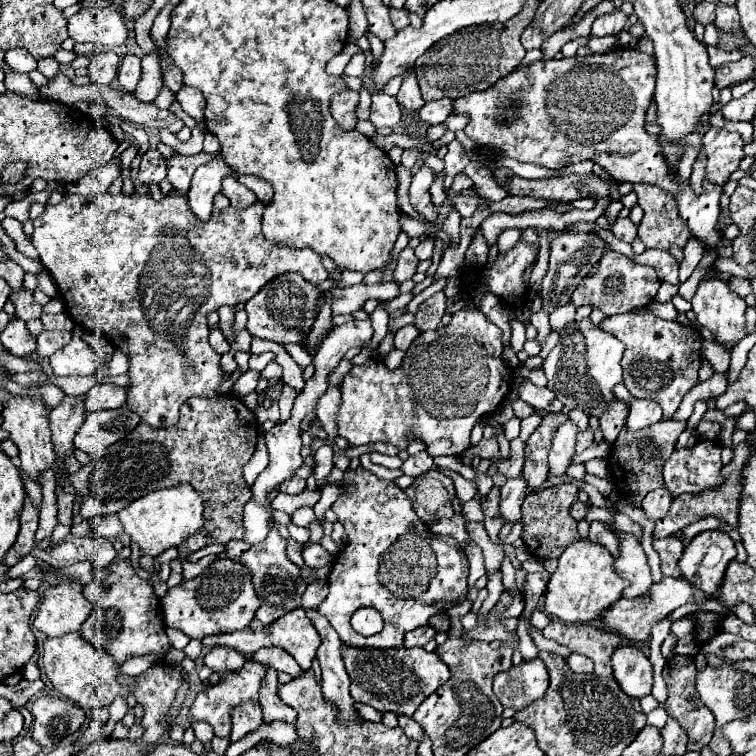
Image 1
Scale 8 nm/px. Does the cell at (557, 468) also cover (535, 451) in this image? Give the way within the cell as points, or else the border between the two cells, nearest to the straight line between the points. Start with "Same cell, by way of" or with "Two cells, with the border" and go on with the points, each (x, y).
Two cells, with the border (549, 475), (548, 455), (549, 450), (551, 449), (552, 439), (554, 438), (556, 431), (560, 428), (560, 425), (563, 425), (567, 420), (569, 420)

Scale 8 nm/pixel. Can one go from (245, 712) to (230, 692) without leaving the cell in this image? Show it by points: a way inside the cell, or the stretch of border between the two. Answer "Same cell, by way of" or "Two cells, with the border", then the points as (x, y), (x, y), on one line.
Two cells, with the border (230, 738), (232, 711), (234, 710), (234, 707), (236, 705), (239, 705), (240, 703), (243, 703), (244, 701), (257, 701)

